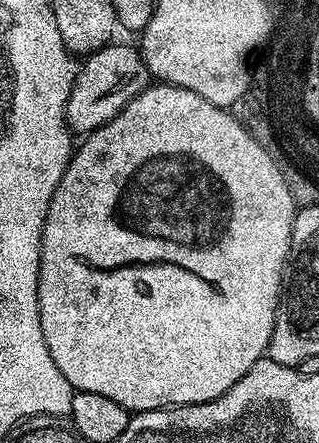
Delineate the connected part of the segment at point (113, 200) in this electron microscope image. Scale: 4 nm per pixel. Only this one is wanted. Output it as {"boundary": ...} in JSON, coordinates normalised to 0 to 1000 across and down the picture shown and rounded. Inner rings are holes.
{"boundary":[[[505,185],[473,187],[364,266],[351,266],[326,284],[313,284],[301,296],[279,300],[257,327],[229,336],[213,375],[201,384],[201,402],[188,402],[188,420],[176,420],[176,438],[163,438],[163,456],[150,465],[150,483],[138,501],[138,528],[132,530],[132,562],[125,564],[125,628],[119,630],[119,688],[125,691],[125,745],[138,754],[138,774],[150,781],[150,799],[163,799],[163,817],[188,826],[188,844],[213,853],[213,862],[232,874],[235,885],[273,885],[276,889],[313,889],[326,898],[351,898],[351,907],[376,907],[395,928],[417,935],[426,930],[461,930],[464,926],[502,926],[505,921],[549,921],[552,916],[589,916],[592,912],[624,912],[627,907],[665,907],[665,898],[690,898],[790,826],[803,826],[809,813],[837,801],[853,745],[859,743],[859,720],[871,707],[871,661],[884,657],[884,634],[897,609],[897,591],[909,573],[909,530],[922,508],[922,481],[928,463],[906,436],[881,388],[862,370],[856,350],[834,341],[831,332],[796,307],[784,302],[774,282],[752,269],[730,271],[724,255],[705,244],[680,244],[665,230],[627,221],[602,203],[577,203],[549,190],[511,190]]]}

